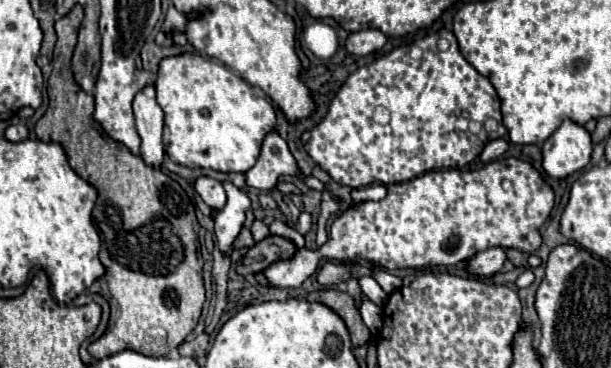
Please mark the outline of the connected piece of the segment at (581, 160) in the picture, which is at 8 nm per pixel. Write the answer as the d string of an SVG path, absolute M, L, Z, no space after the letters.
M564 122L542 144L542 168L550 178L566 178L590 162L590 134L572 122Z

